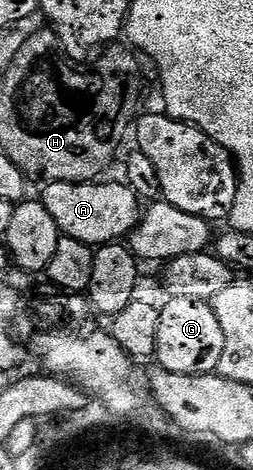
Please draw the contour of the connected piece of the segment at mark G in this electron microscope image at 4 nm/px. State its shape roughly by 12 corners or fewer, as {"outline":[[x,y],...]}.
{"outline":[[209,303],[160,308],[160,370],[212,375],[223,329]]}

